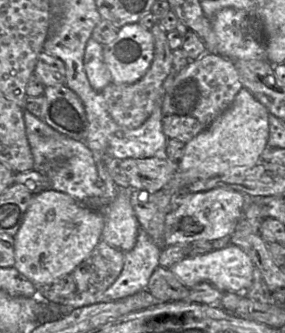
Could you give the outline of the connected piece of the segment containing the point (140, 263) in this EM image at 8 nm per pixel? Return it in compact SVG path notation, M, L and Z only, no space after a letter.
M140 228L137 236L137 241L133 249L124 252L124 266L116 281L105 291L99 293L88 293L88 292L76 292L73 296L63 298L61 300L52 300L47 302L54 302L56 304L73 307L74 309L82 308L85 306L107 303L115 301L126 296L137 293L147 288L149 279L153 272L159 267L159 258L162 248L158 247L149 234Z

